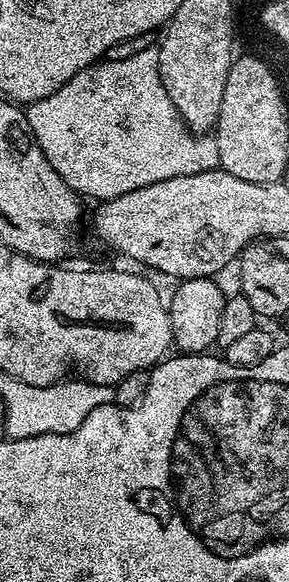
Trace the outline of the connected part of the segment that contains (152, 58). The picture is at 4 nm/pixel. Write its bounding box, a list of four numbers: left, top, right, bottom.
[25,48,220,200]

